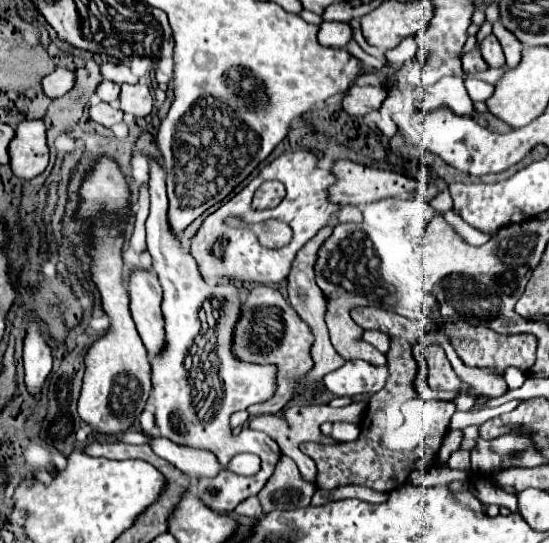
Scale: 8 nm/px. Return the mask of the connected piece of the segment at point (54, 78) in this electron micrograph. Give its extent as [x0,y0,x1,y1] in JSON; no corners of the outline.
[41,68,75,98]

